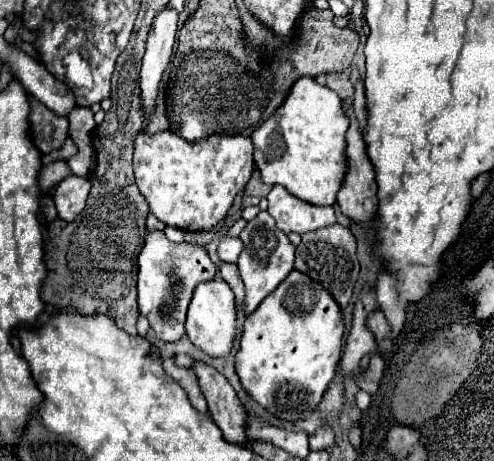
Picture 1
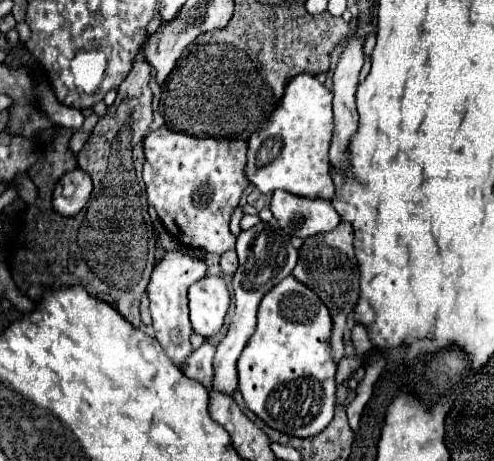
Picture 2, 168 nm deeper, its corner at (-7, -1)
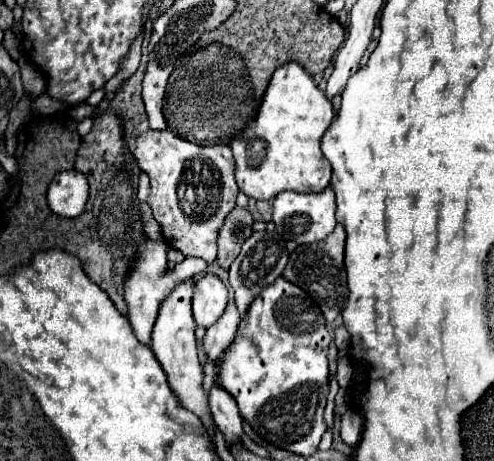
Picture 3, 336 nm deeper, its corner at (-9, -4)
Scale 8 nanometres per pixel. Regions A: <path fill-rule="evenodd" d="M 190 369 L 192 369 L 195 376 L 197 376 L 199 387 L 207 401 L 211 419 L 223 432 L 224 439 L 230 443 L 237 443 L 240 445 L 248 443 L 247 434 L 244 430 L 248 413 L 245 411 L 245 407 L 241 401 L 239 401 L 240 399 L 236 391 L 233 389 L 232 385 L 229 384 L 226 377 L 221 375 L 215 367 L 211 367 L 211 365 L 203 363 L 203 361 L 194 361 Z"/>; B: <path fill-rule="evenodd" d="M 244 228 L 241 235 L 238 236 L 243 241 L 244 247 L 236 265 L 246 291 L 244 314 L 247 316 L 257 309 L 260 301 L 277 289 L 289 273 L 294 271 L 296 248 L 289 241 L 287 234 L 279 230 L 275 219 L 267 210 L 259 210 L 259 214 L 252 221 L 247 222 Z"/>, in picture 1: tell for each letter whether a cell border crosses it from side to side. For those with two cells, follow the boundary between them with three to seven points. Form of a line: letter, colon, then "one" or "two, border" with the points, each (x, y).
A: one
B: one

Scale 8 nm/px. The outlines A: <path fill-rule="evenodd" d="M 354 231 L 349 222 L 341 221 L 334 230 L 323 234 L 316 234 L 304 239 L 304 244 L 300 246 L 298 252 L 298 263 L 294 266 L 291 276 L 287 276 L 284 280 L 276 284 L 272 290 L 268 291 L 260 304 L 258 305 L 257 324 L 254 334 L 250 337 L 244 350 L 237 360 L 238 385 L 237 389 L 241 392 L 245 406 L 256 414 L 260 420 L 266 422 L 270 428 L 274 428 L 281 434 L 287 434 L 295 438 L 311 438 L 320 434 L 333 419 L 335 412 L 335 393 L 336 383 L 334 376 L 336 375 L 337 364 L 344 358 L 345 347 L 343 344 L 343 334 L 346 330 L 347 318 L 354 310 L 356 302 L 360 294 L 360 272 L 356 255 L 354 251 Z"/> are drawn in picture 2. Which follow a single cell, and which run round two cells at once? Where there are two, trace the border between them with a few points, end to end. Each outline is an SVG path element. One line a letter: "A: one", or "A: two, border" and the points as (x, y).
A: two, border (291, 276), (309, 287), (329, 311), (332, 322), (330, 353), (336, 365)

